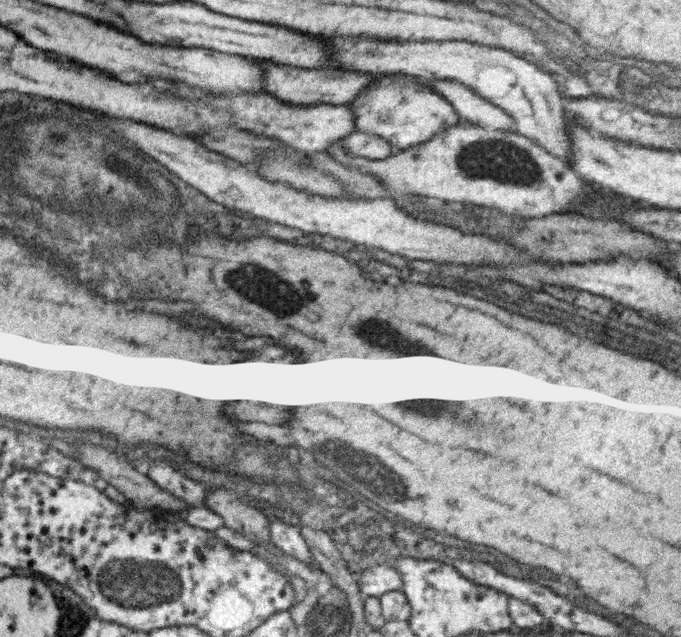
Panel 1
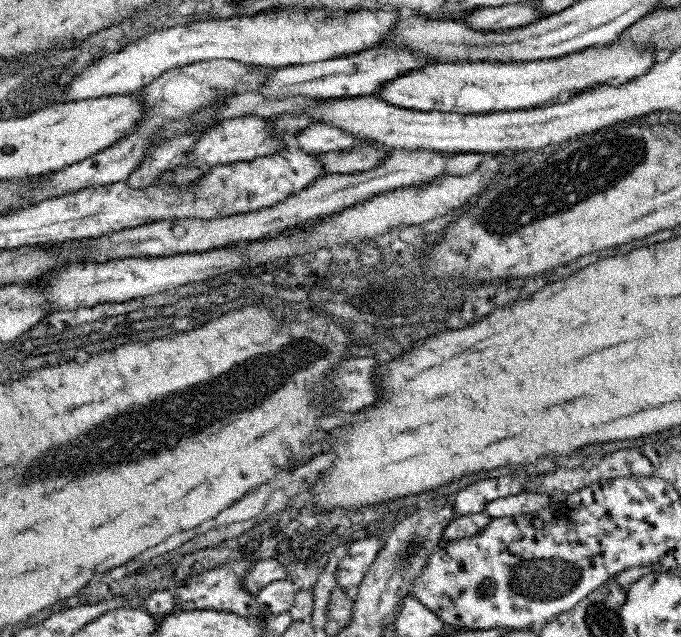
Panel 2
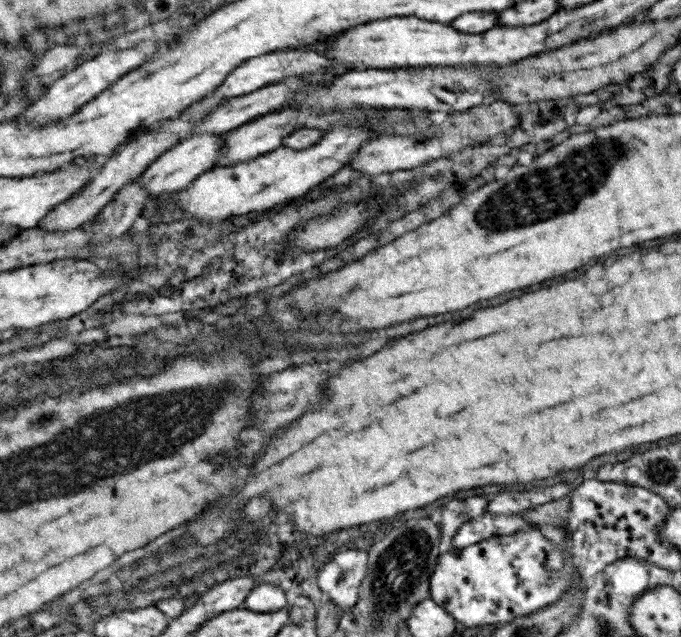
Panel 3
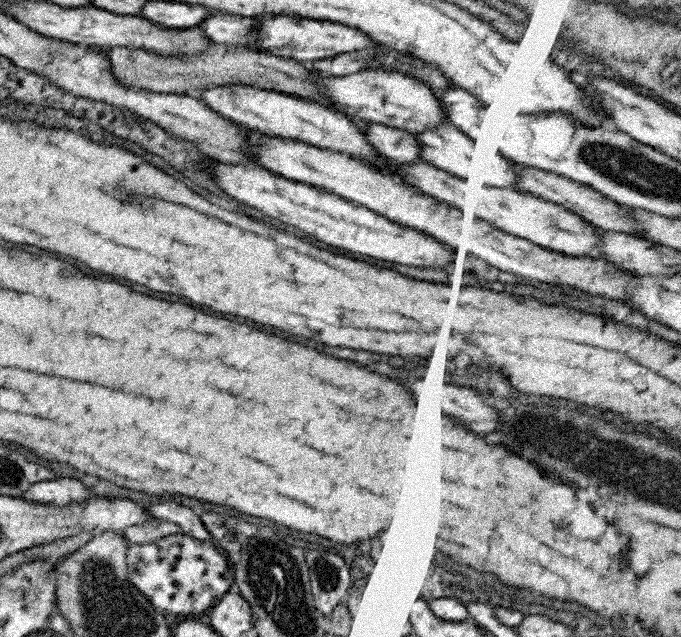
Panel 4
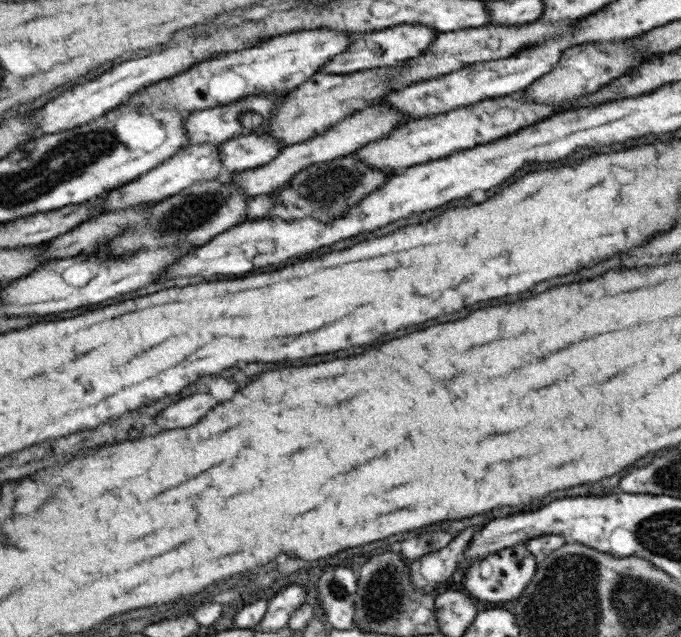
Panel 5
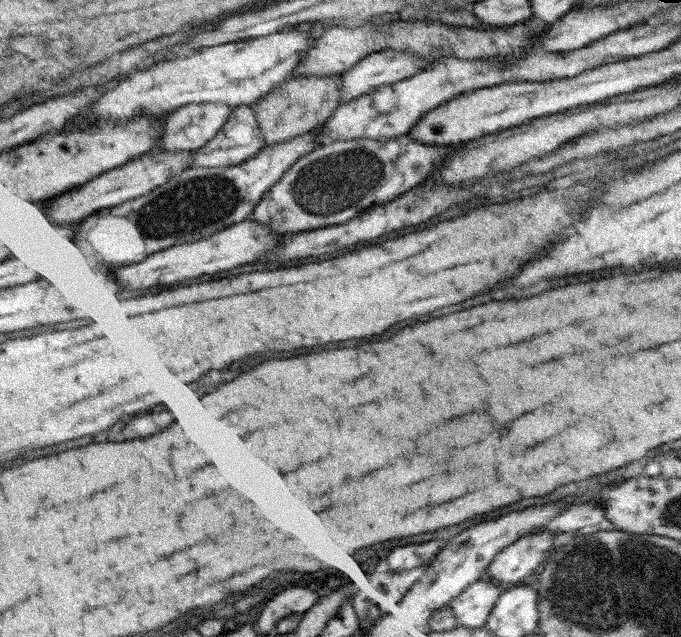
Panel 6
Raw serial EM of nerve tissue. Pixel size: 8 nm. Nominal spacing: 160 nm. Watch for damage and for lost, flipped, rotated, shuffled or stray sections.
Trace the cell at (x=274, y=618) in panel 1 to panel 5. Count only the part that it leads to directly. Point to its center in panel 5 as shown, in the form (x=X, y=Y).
(x=455, y=611)

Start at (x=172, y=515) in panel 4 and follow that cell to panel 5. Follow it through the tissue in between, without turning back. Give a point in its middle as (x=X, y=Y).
(x=437, y=568)

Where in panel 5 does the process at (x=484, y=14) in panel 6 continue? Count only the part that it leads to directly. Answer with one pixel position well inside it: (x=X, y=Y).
(x=517, y=11)

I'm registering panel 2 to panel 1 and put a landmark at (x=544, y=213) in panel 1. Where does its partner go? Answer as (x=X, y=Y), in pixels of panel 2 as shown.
(x=138, y=227)

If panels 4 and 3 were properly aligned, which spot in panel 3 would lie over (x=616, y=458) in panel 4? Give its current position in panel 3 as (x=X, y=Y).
(x=71, y=456)

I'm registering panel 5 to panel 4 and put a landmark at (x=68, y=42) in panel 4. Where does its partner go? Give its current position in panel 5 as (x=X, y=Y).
(x=607, y=44)

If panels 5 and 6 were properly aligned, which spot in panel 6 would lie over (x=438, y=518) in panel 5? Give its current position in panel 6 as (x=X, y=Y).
(x=443, y=513)

